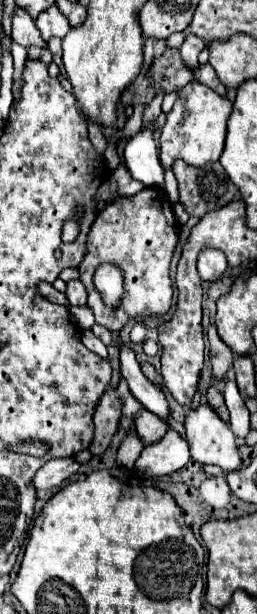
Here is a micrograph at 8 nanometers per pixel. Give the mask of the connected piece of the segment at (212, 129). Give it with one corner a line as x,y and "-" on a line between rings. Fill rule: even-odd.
192,81
186,85
172,107
172,111
166,115
166,123
160,133
160,161
164,169
172,167
172,159
182,157
182,161
188,161
190,165
206,165
214,163
222,155
224,137
226,137
226,121
232,113
232,103
228,97
218,95
216,91
208,89
206,85
200,85
198,81

